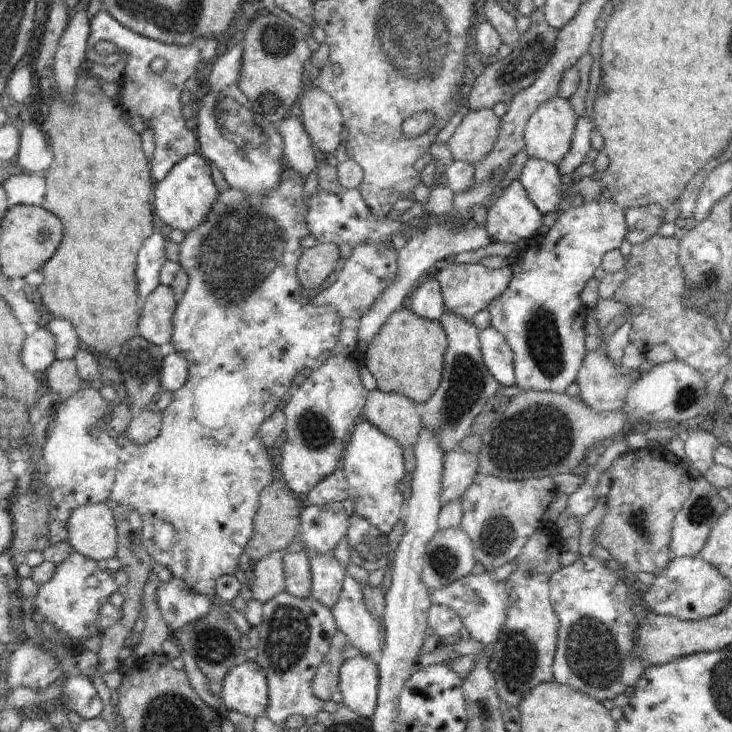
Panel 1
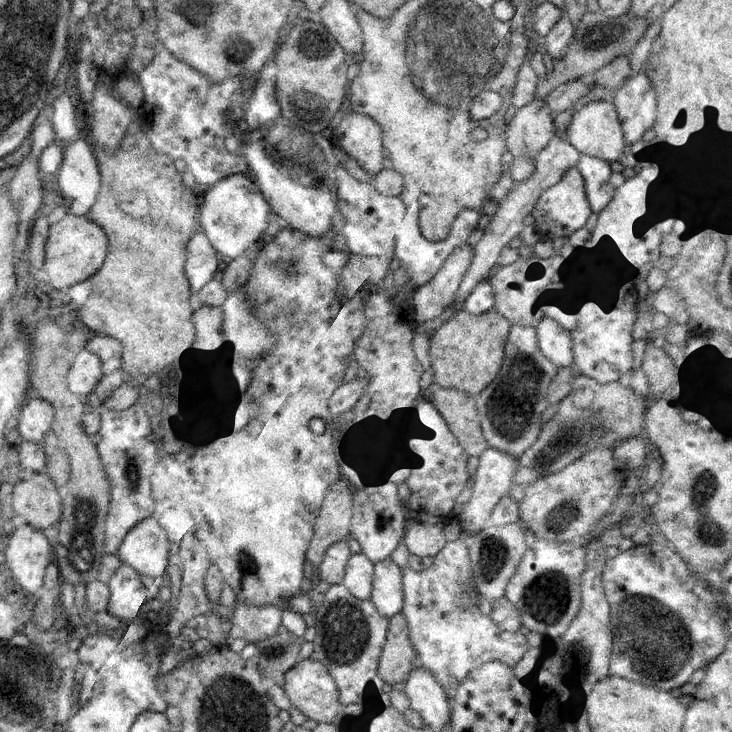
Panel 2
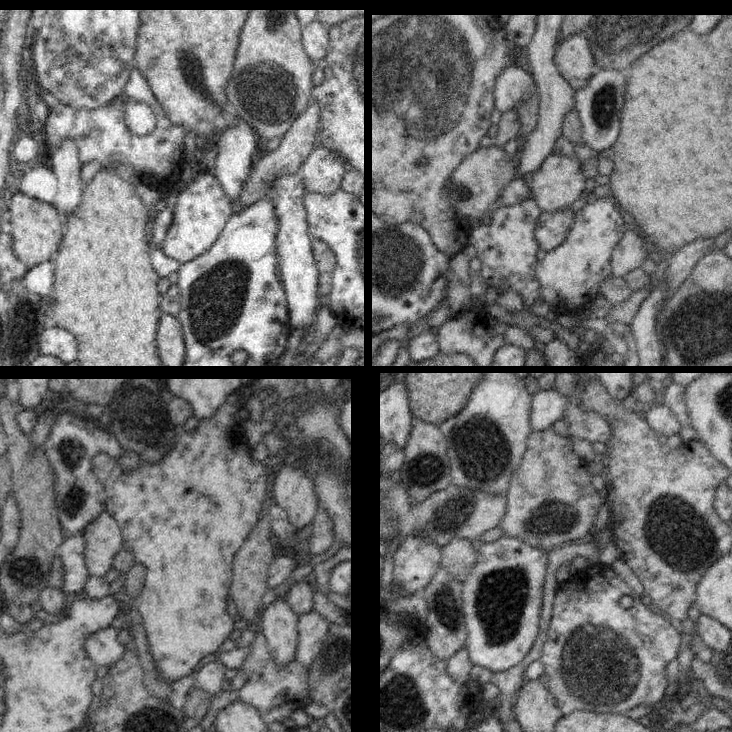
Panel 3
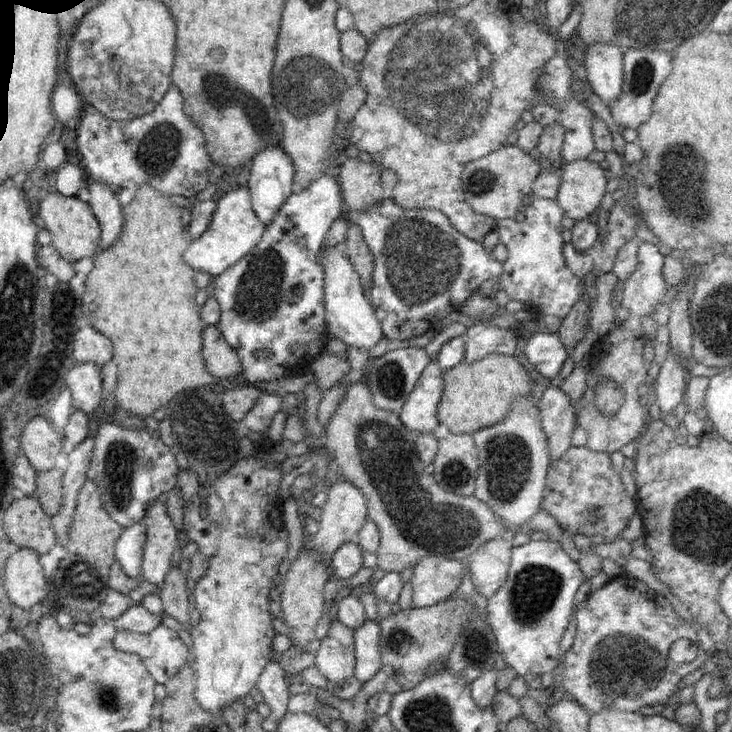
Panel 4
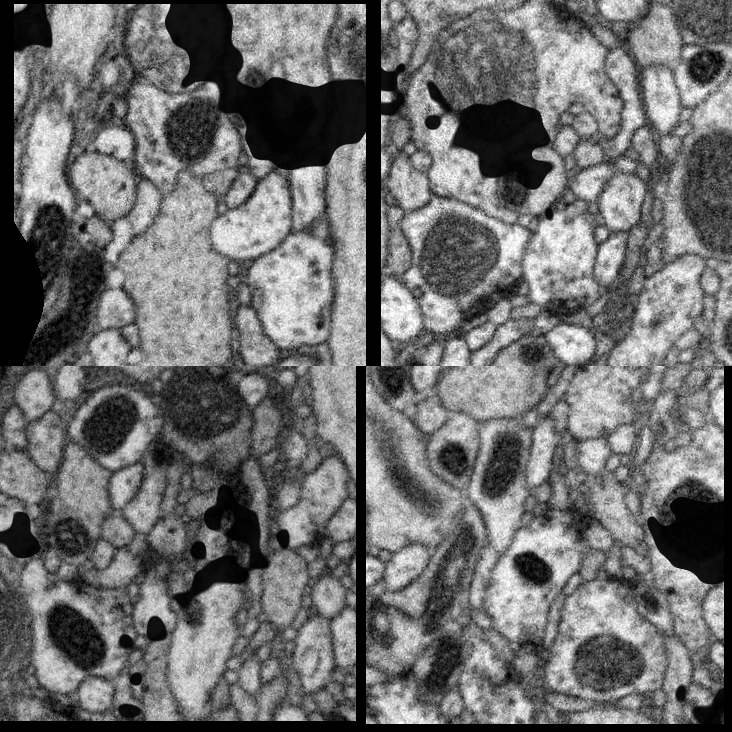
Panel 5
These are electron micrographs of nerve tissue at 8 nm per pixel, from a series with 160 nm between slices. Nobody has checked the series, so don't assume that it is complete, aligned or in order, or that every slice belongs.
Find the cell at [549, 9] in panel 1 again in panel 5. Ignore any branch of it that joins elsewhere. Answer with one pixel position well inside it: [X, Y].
[662, 105]

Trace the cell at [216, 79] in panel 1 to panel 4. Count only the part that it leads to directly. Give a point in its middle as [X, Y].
[272, 182]

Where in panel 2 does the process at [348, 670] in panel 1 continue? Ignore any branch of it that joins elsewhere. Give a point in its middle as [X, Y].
[428, 698]

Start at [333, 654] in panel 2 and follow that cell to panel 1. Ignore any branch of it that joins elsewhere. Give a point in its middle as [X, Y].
[295, 635]

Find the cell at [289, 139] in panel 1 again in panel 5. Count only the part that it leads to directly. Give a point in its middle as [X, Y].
[463, 262]

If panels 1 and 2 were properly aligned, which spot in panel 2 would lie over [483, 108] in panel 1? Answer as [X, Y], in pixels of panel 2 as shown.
[536, 94]

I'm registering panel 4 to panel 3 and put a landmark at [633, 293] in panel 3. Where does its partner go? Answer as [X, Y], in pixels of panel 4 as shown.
[659, 282]

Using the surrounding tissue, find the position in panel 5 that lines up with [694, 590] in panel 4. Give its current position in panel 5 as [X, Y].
[677, 589]

